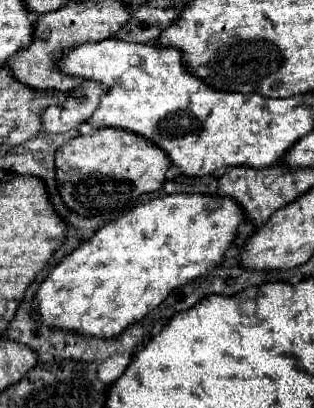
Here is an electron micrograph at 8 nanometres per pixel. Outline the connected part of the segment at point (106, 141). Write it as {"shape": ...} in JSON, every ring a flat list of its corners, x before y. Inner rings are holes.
{"shape":[[101,128,63,144,55,156,55,166,59,194,67,208,81,216,99,216,123,208,123,200,135,200,141,194,159,190,171,168,171,160,159,146,151,144,151,140,141,138,141,134]]}

